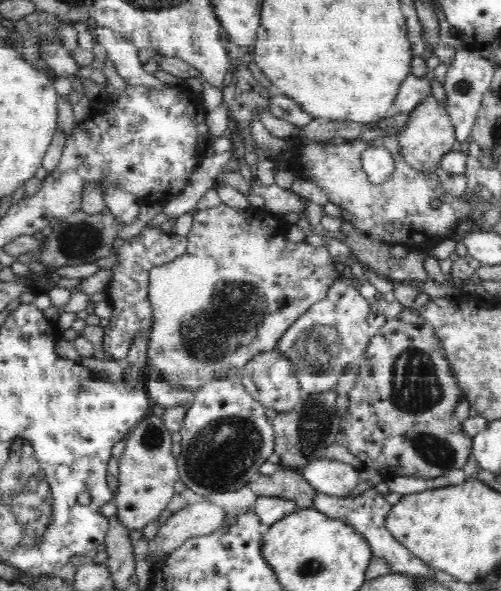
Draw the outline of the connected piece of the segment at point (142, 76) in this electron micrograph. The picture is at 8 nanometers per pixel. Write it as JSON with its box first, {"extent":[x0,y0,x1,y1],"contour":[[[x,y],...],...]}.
{"extent":[92,26,163,90],"contour":[[[97,26],[92,32],[96,41],[106,49],[108,60],[112,60],[125,84],[147,86],[155,90],[163,88],[163,82],[143,70],[143,64],[139,61],[138,48],[123,34],[101,26]]]}

